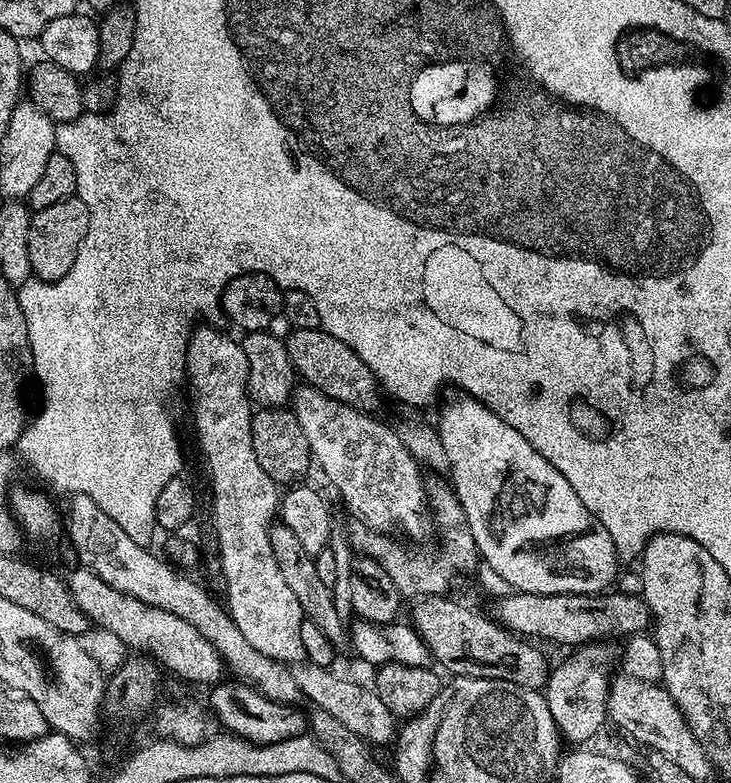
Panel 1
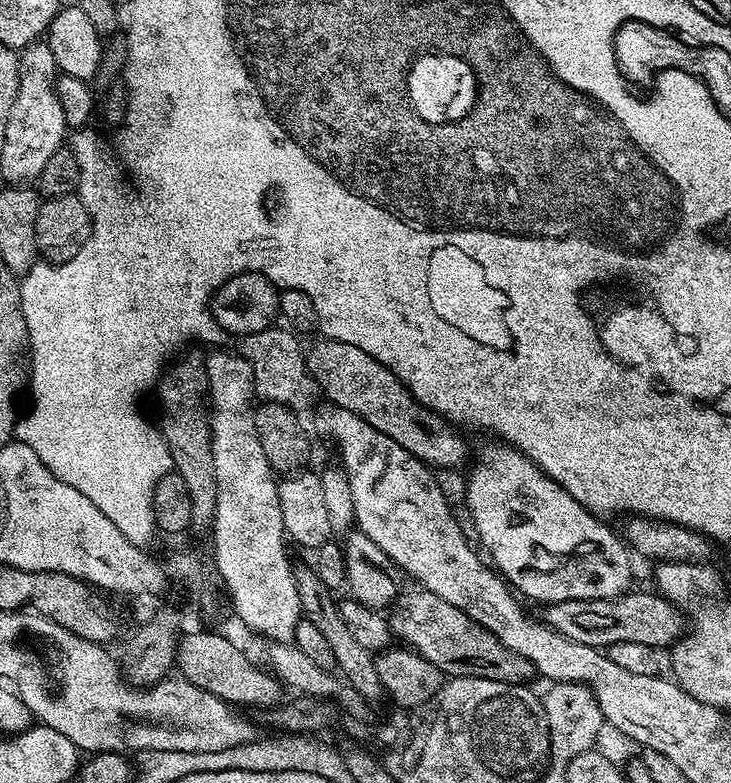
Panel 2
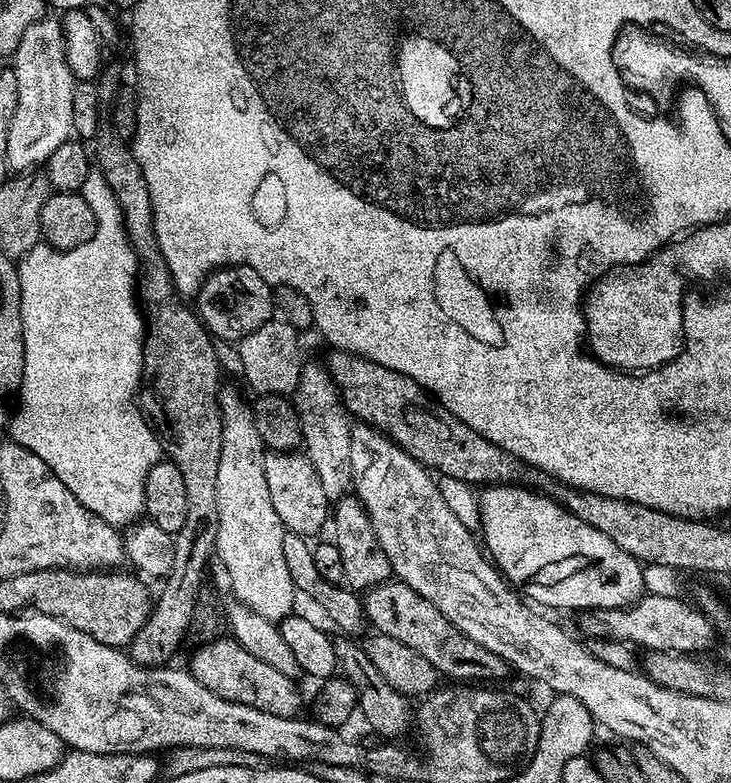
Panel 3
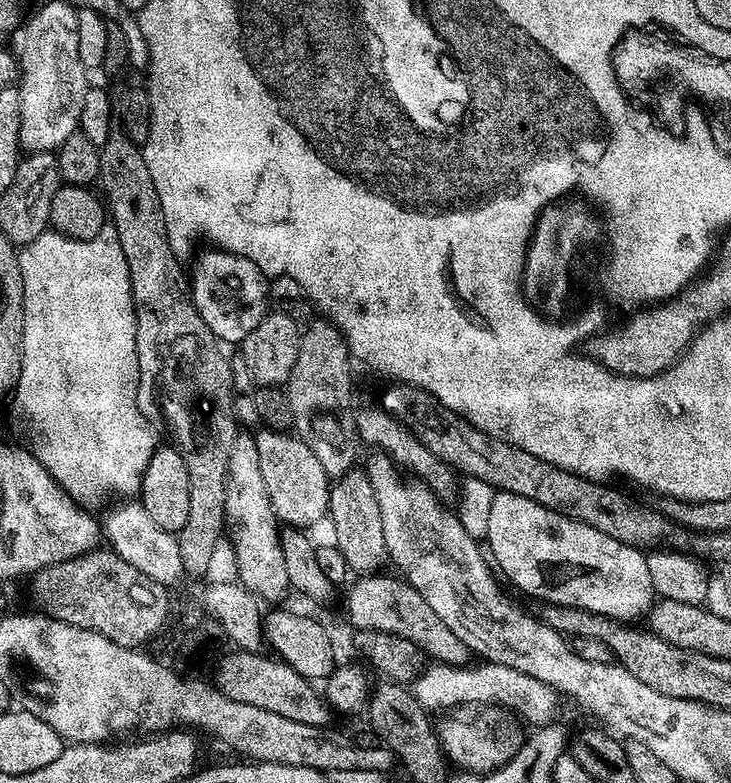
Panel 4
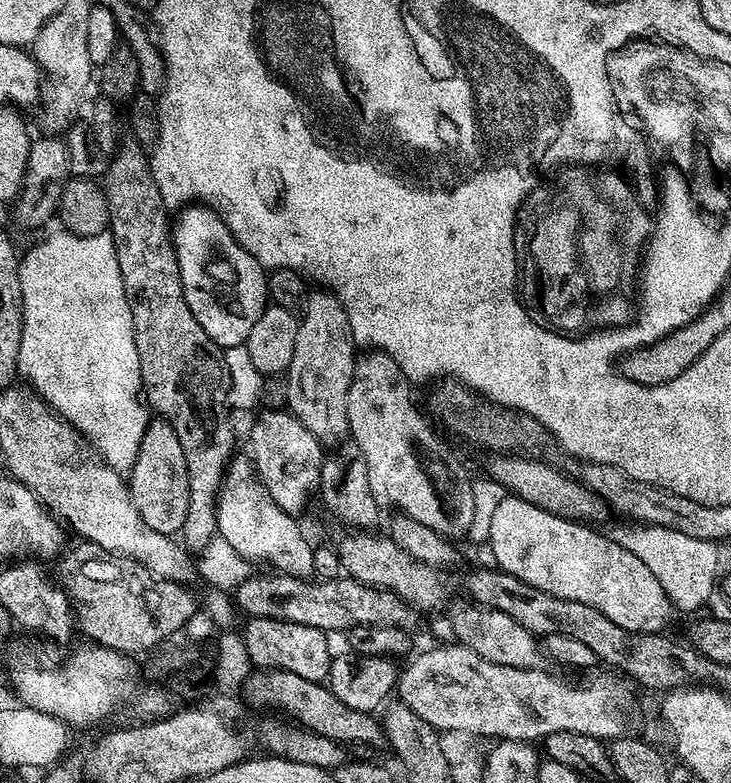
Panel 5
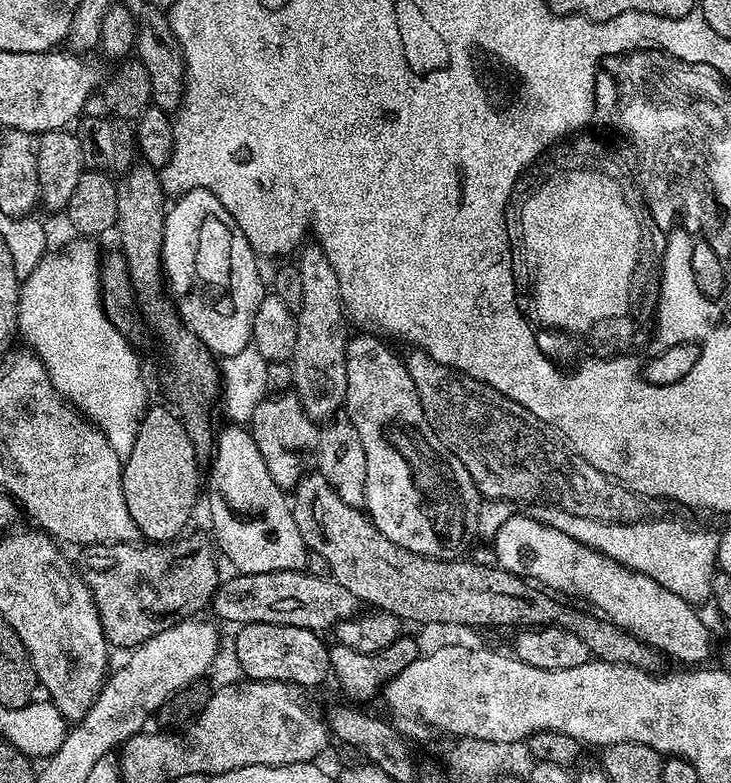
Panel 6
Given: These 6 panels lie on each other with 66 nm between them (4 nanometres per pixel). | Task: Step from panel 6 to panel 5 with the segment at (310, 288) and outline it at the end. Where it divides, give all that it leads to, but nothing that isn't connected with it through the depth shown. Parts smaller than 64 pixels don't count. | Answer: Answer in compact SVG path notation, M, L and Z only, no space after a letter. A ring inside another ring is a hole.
M327 290L319 291L313 291L309 295L296 326L294 358L290 358L286 373L286 408L319 441L336 442L349 435L346 402L352 376L356 373L358 345L352 336L346 310L338 302L338 298Z

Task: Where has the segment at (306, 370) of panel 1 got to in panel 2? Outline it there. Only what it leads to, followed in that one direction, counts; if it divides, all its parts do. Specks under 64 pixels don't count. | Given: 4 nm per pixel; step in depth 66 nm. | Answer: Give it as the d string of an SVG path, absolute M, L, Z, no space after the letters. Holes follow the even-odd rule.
M328 337L320 338L305 353L305 369L326 394L325 399L329 403L368 421L376 430L398 442L427 465L452 468L465 460L468 446L454 429L457 427L451 426L441 413L420 405L388 367L382 366L358 346Z

